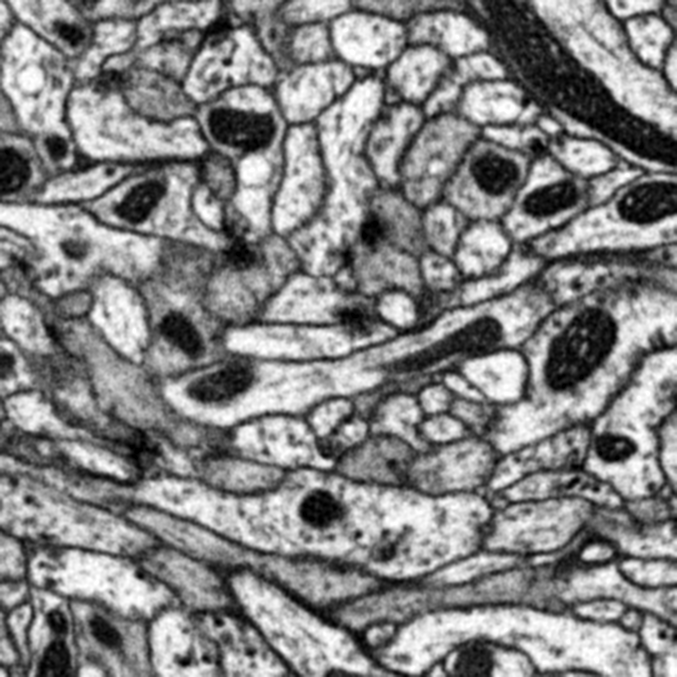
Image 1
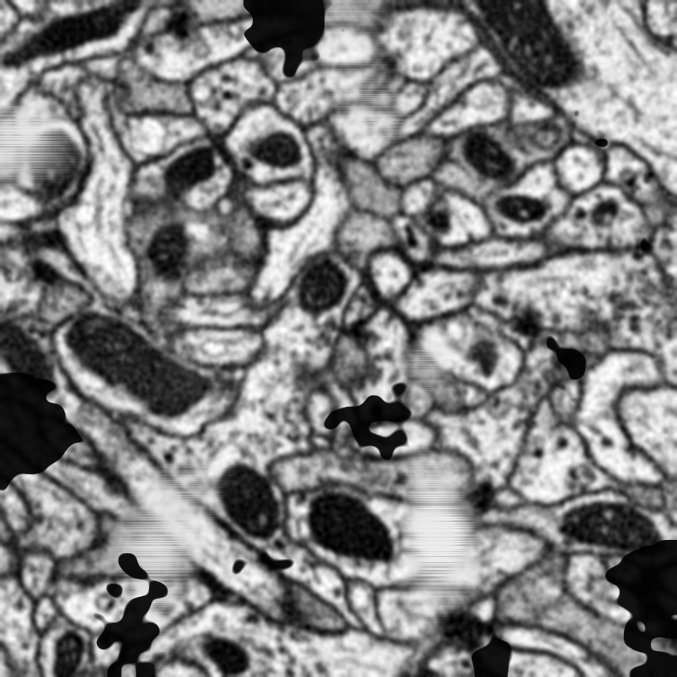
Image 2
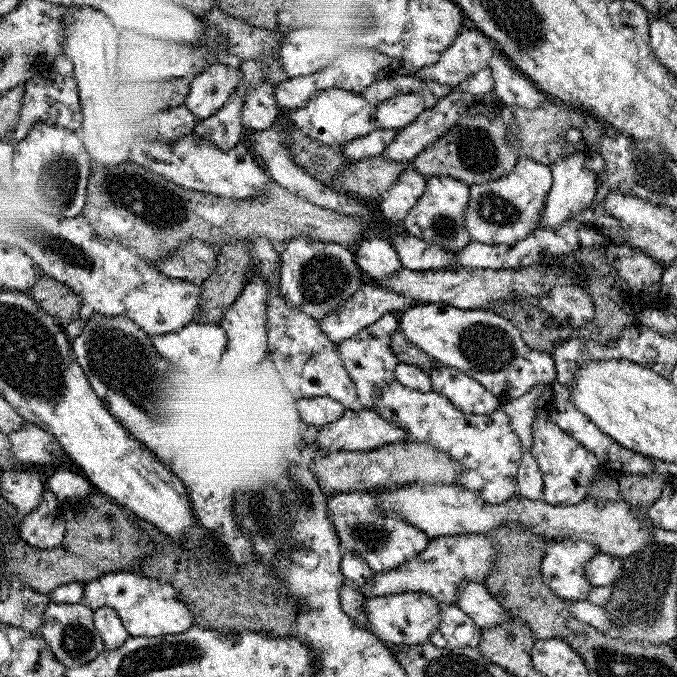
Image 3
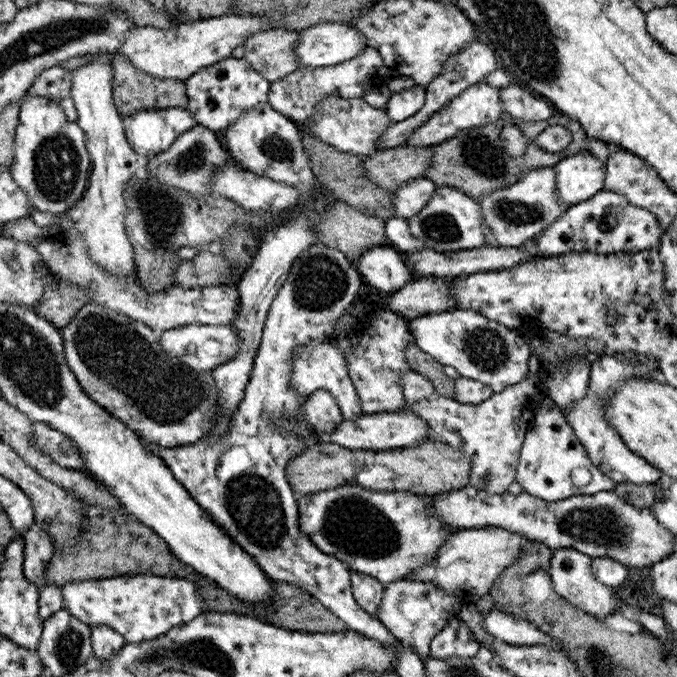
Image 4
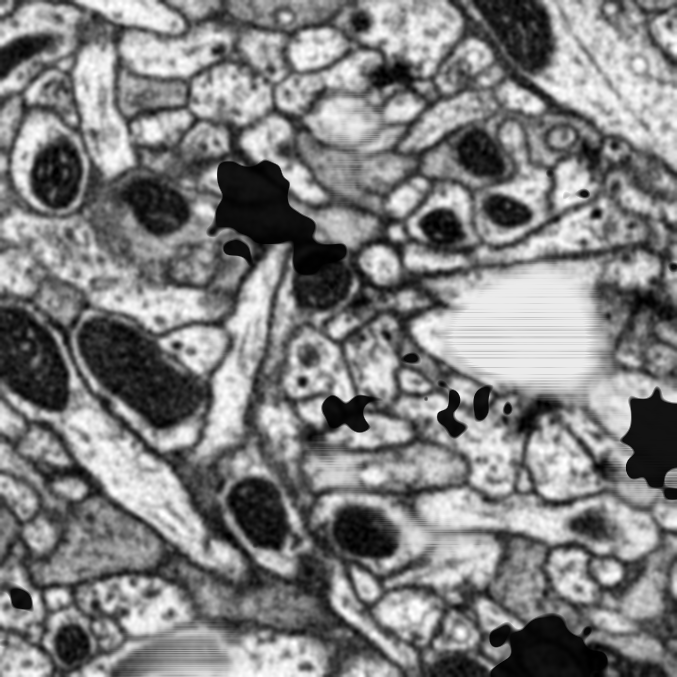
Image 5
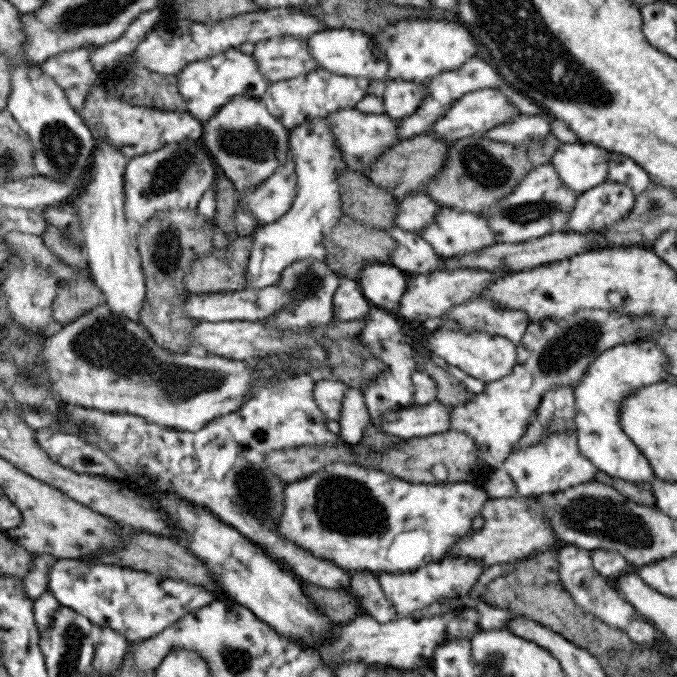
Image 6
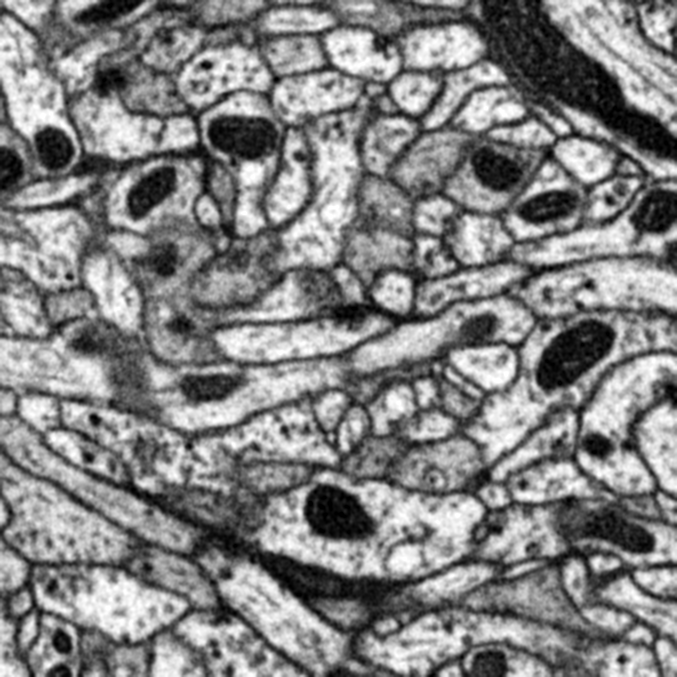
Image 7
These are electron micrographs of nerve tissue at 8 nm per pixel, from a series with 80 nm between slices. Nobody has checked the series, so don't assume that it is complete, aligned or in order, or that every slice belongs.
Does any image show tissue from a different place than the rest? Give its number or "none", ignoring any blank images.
none

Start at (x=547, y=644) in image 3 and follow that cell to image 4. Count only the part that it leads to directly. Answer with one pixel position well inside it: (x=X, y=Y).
(x=539, y=665)

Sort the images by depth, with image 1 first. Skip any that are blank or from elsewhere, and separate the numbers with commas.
1, 7, 6, 2, 4, 5, 3

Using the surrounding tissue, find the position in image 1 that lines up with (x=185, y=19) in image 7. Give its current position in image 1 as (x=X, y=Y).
(x=193, y=18)

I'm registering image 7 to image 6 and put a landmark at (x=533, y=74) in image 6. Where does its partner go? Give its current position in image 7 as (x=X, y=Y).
(x=536, y=70)

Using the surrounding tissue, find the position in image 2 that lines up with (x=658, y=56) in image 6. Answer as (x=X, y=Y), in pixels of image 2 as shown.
(x=658, y=47)

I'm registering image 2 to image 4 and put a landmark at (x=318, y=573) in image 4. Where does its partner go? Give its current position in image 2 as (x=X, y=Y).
(x=316, y=571)

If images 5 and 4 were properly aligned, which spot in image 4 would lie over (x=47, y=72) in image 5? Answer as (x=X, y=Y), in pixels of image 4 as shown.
(x=47, y=72)

